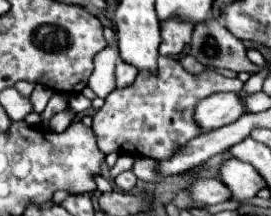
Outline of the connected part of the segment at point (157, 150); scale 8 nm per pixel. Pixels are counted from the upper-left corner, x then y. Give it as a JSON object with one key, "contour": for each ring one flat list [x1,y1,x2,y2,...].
{"contour":[[168,20,160,24,162,30,162,44,160,44,160,58,158,58,158,74,140,72,132,86,114,90,106,100,104,106,94,114,94,132,98,138,98,146,104,154,108,152,130,152,148,158,170,158,178,148,182,148,190,138,198,136,200,130,186,116,186,106,192,100,200,100,200,96,210,96,214,92,238,92,242,82,238,78,222,76,216,70,204,70,200,74,192,74,182,68,176,60,182,56,184,48,190,44,194,26,182,20]]}

